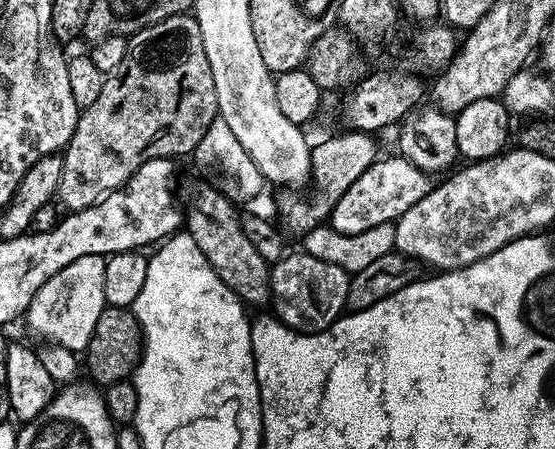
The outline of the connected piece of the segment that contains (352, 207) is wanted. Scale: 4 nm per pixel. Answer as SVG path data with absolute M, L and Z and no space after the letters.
M401 155L372 161L368 169L356 179L351 187L346 189L337 199L337 203L329 214L329 224L332 229L345 235L357 235L369 231L378 225L390 225L398 221L413 203L425 199L425 195L433 188L428 174L422 173L413 163L409 163Z

